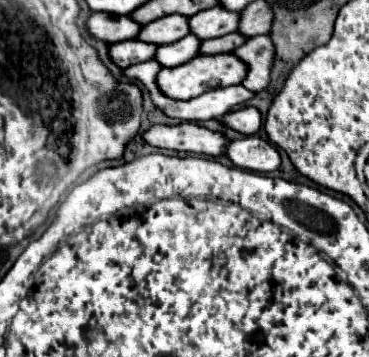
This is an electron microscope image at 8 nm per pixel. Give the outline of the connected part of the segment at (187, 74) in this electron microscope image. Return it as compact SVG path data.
M216 54L216 56L196 56L190 62L176 66L176 68L170 68L170 70L162 68L156 76L156 84L158 84L158 90L162 94L166 94L168 98L190 100L190 98L196 98L202 92L208 92L208 90L214 90L214 88L242 84L242 78L246 78L244 62L240 62L232 54Z

